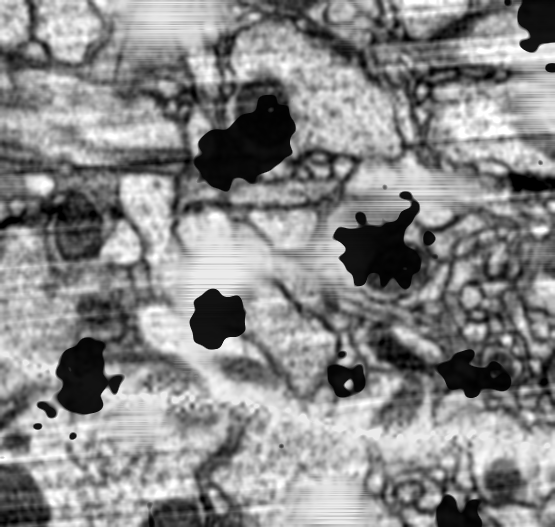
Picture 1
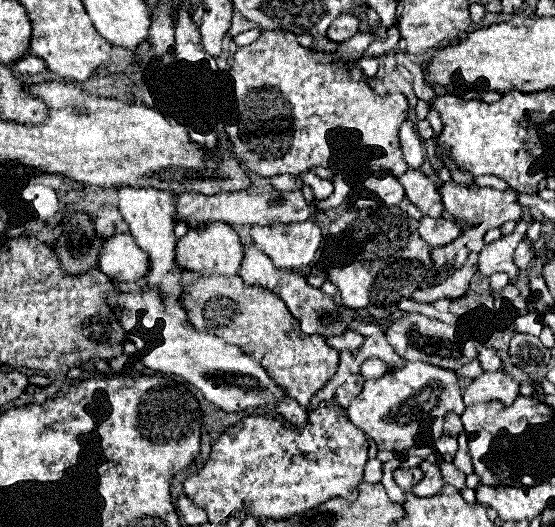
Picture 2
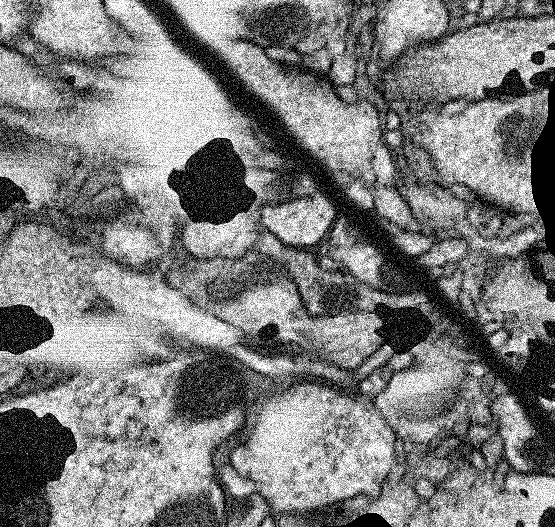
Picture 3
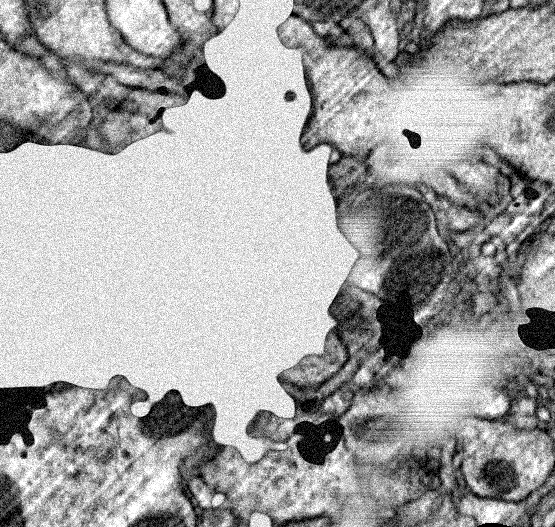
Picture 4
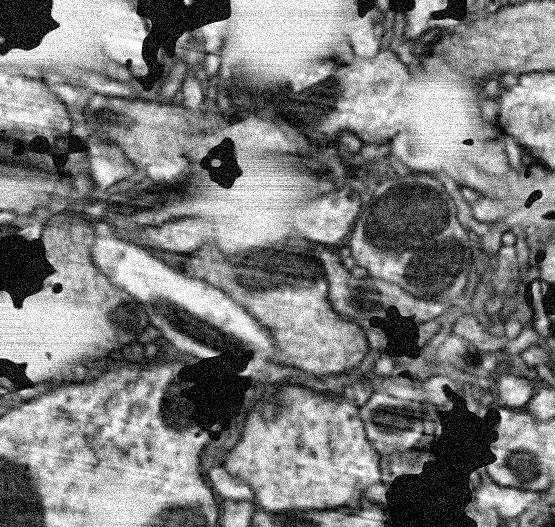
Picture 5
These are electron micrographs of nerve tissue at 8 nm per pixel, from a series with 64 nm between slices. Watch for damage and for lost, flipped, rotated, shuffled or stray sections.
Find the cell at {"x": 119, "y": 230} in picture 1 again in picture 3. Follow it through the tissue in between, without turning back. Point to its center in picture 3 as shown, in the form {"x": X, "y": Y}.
{"x": 136, "y": 247}

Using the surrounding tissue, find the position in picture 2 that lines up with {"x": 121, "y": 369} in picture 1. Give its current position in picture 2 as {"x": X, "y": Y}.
{"x": 123, "y": 382}

